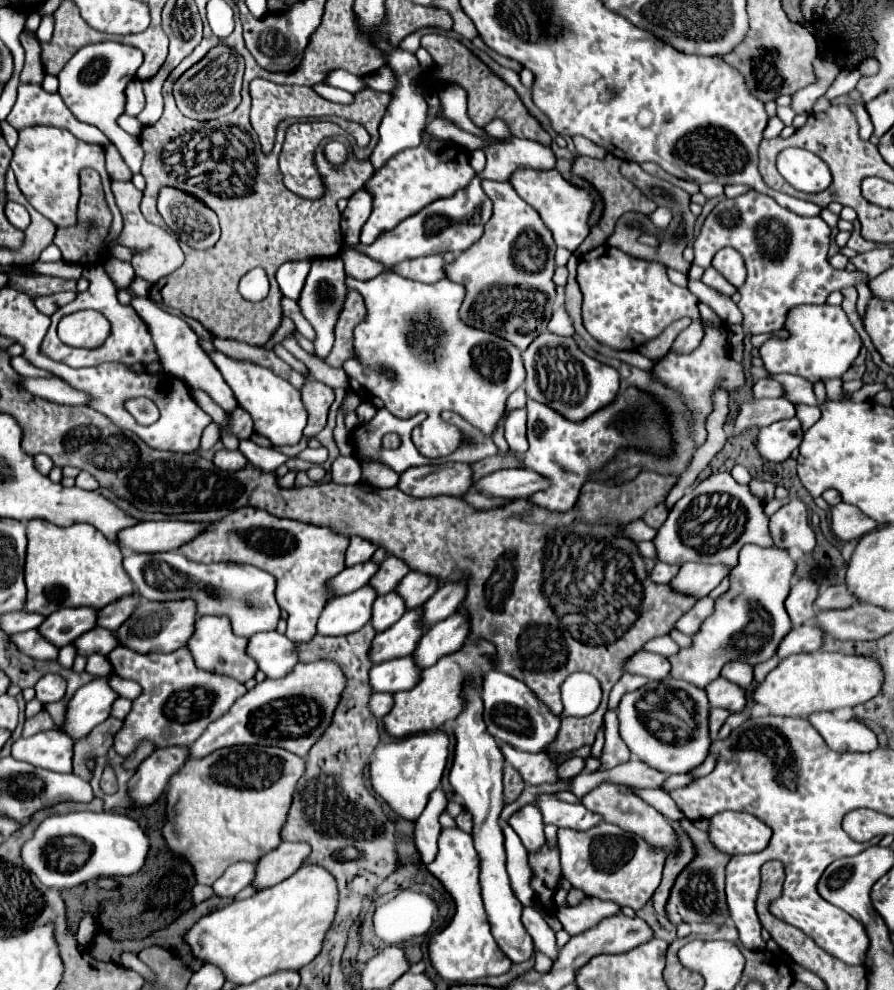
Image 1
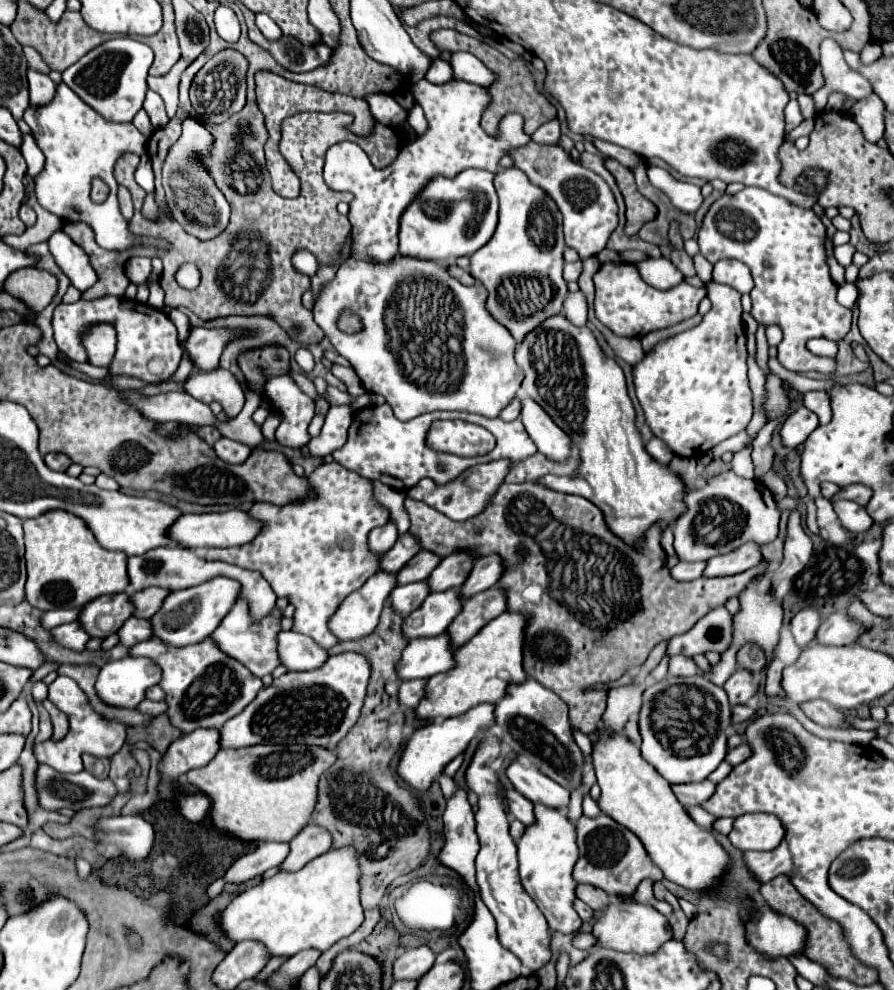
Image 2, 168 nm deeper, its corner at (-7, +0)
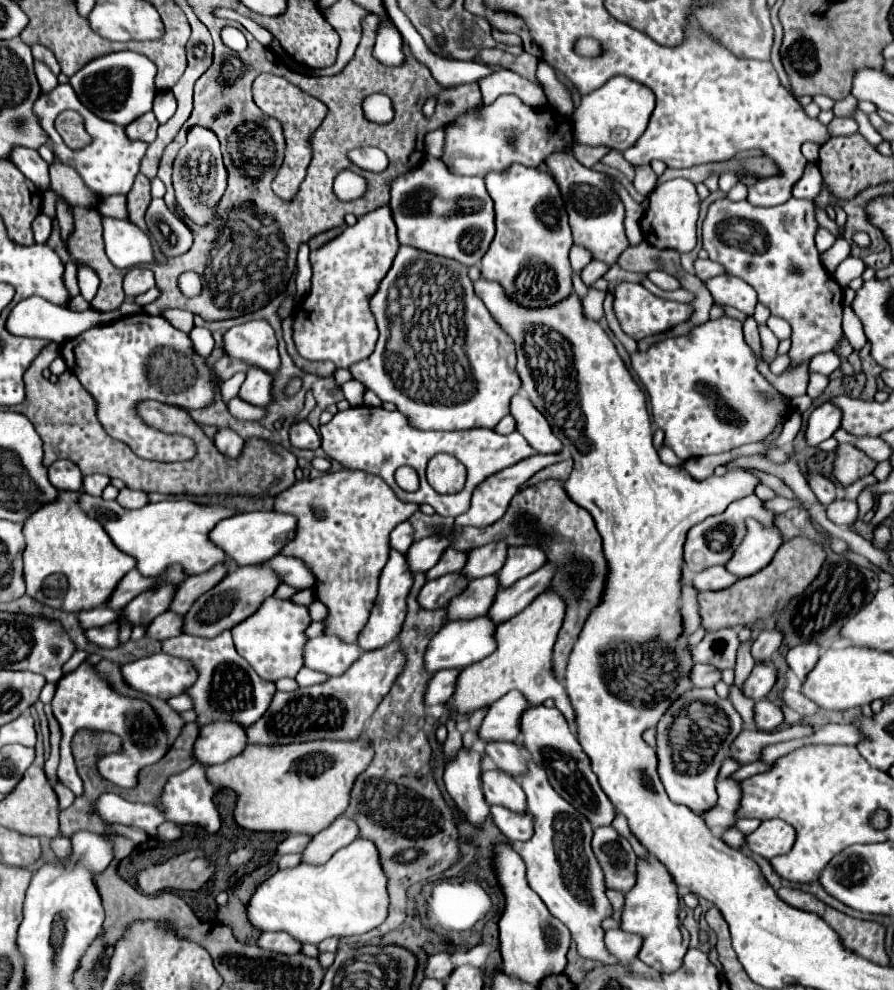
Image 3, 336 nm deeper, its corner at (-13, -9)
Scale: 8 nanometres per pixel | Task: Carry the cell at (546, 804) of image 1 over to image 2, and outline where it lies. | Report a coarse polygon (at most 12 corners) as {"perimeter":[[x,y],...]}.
{"perimeter":[[512,762],[512,786],[530,802],[568,808],[568,790],[536,768]]}

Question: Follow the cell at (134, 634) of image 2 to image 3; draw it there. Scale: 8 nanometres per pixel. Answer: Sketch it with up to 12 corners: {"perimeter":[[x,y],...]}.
{"perimeter":[[166,611],[150,623],[148,637],[180,635],[184,615]]}

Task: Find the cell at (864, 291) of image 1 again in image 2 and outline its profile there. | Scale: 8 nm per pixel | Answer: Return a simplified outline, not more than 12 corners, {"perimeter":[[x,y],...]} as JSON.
{"perimeter":[[826,240],[830,275],[837,285],[846,282],[845,269],[832,256],[832,242]]}

